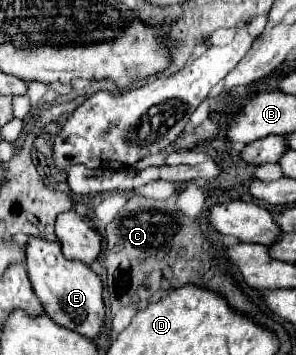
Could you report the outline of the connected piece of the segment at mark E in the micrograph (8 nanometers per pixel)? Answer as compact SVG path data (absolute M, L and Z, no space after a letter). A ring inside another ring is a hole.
M29 237L25 249L27 273L33 285L37 299L43 305L43 311L61 327L77 331L87 339L93 339L103 323L105 323L105 305L103 305L103 285L97 273L91 271L89 265L83 261L65 259L61 253L59 243L49 243L41 237Z

